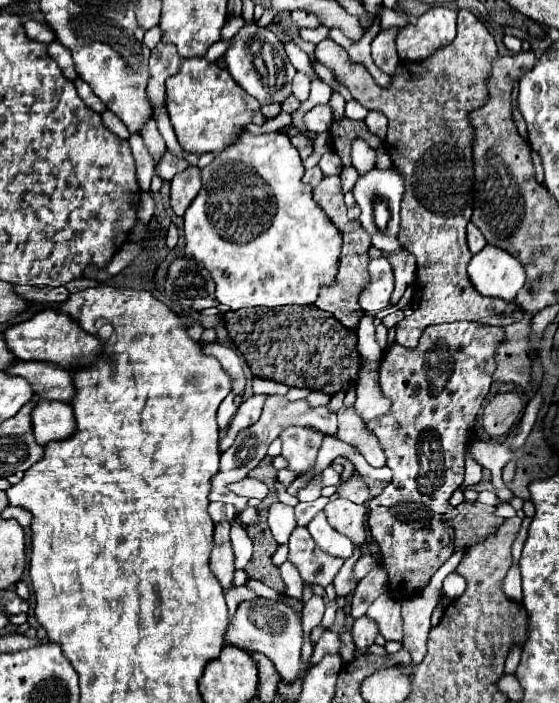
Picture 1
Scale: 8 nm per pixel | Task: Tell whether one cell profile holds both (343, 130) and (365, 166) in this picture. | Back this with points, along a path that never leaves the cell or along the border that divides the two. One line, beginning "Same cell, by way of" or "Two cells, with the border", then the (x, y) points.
Two cells, with the border (353, 165), (351, 149), (357, 139), (362, 139), (370, 148), (376, 151)

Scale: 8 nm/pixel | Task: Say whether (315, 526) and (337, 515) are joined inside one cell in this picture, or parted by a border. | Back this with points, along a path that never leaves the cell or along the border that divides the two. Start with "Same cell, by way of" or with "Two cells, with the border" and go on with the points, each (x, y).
Two cells, with the border (324, 511), (330, 526), (350, 538), (355, 545)

